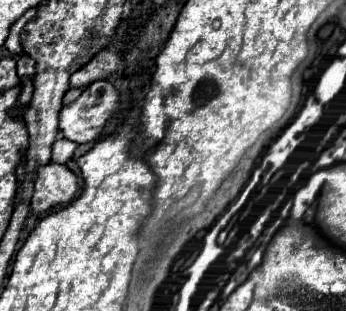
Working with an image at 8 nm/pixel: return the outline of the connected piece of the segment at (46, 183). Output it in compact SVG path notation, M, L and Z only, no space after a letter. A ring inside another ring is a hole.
M46 163L44 167L36 167L34 175L34 195L32 195L32 211L48 213L52 209L68 205L76 195L78 183L76 175L60 163Z

